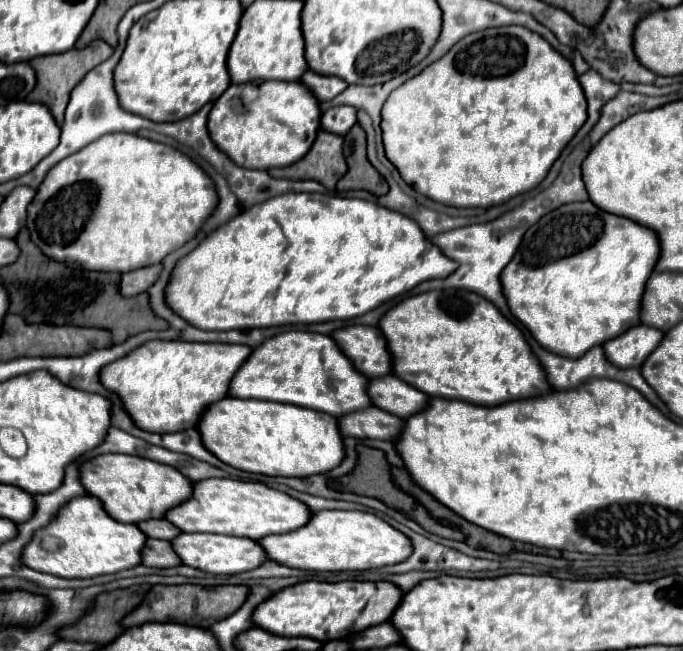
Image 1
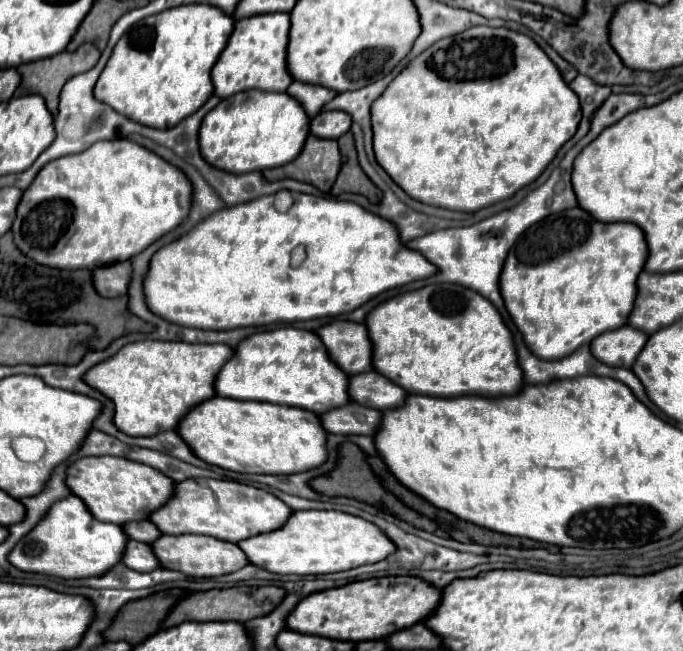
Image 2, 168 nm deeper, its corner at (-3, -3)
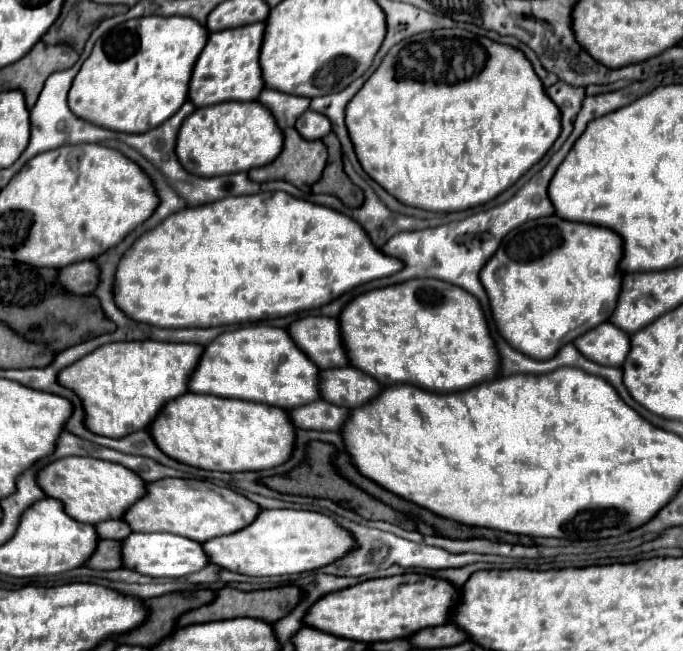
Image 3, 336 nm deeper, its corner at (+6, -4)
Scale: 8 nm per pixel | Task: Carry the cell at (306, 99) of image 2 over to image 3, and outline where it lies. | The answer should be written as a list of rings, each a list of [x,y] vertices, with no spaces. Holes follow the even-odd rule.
[[[265,88],[259,96],[259,102],[265,104],[281,128],[291,128],[297,122],[297,116],[309,108],[309,98],[285,94],[273,88]]]

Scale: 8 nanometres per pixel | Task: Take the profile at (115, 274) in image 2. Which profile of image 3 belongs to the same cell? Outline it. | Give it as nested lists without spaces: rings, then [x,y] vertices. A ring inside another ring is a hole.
[[[83,260],[77,264],[69,264],[67,268],[59,270],[61,284],[73,294],[93,294],[99,284],[99,266],[93,260]]]

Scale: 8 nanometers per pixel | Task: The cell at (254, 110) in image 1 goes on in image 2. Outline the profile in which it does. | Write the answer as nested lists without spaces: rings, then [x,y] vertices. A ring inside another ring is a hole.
[[[246,91],[236,93],[228,99],[222,99],[204,119],[198,133],[200,153],[206,163],[220,171],[228,173],[248,173],[256,169],[268,169],[268,167],[280,167],[290,163],[302,149],[306,135],[310,133],[310,119],[302,115],[302,107],[290,99],[286,93],[270,93],[270,91]]]

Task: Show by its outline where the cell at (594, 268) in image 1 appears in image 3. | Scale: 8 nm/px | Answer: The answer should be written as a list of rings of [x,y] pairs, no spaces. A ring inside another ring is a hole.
[[[553,214],[515,228],[479,276],[501,336],[525,356],[547,360],[563,344],[607,322],[621,292],[621,256],[621,236],[603,226],[569,222]]]

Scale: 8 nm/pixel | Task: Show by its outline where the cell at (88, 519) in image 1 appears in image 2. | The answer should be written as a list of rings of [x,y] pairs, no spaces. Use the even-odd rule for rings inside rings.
[[[68,495],[66,499],[54,503],[50,511],[38,521],[38,525],[16,543],[16,547],[8,555],[8,561],[20,571],[54,575],[62,579],[98,577],[118,563],[124,545],[126,535],[122,527],[96,521],[82,499]]]

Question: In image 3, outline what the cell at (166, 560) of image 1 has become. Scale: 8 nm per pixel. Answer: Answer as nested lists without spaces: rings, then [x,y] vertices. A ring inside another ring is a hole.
[[[99,540],[95,554],[87,562],[89,568],[95,570],[115,570],[123,566],[121,542],[119,540]]]

